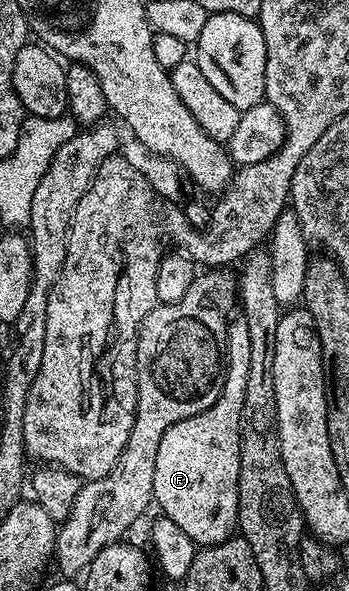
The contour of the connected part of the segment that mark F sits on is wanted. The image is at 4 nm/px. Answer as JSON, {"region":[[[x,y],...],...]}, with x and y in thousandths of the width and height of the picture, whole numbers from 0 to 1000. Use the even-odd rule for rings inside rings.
{"region":[[[668,538],[656,543],[656,575],[645,582],[650,597],[650,614],[645,618],[645,645],[639,646],[639,660],[628,667],[628,673],[616,673],[616,680],[605,687],[593,687],[593,694],[582,694],[582,701],[559,701],[547,707],[524,707],[524,714],[501,714],[501,721],[490,721],[490,728],[479,728],[479,734],[467,734],[464,745],[456,748],[456,768],[444,768],[444,816],[438,817],[438,844],[447,858],[461,858],[458,865],[479,876],[490,876],[490,883],[501,883],[501,890],[513,890],[513,897],[524,897],[524,904],[536,904],[536,910],[547,910],[570,924],[596,924],[602,920],[625,920],[656,912],[670,905],[679,893],[679,851],[685,849],[685,768],[691,766],[691,702],[696,701],[696,673],[708,667],[708,626],[713,624],[713,607],[719,606],[719,558],[708,558],[708,545],[699,538]]]}

